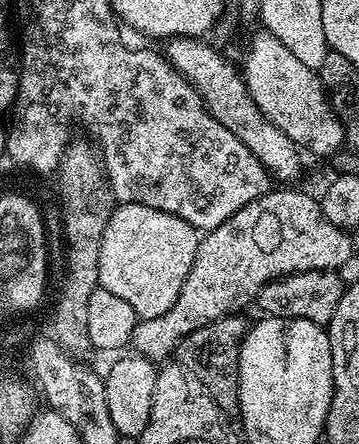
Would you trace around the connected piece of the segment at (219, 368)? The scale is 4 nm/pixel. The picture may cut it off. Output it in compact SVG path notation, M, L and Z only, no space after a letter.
M242 312L229 314L226 318L212 320L212 324L204 324L204 328L196 328L196 332L188 332L176 351L177 365L188 368L188 372L204 384L208 396L212 396L214 403L227 416L238 414L238 365L240 348L248 329L246 316Z

